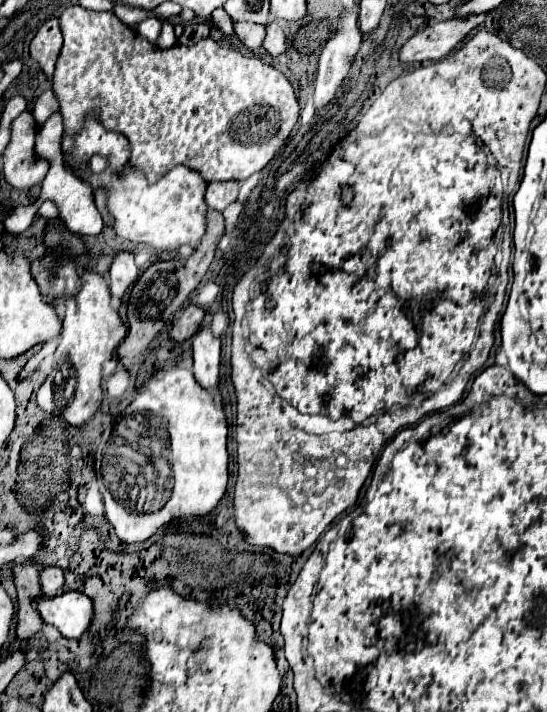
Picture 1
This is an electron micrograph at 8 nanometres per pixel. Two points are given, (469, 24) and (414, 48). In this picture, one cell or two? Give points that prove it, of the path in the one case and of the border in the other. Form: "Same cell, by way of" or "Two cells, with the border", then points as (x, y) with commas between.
Same cell, by way of (435, 43)

